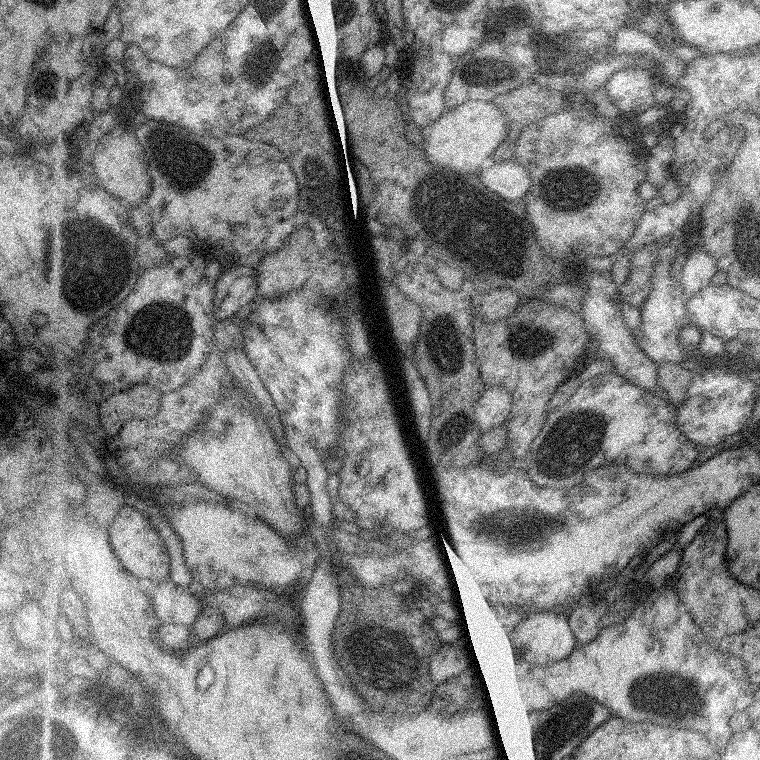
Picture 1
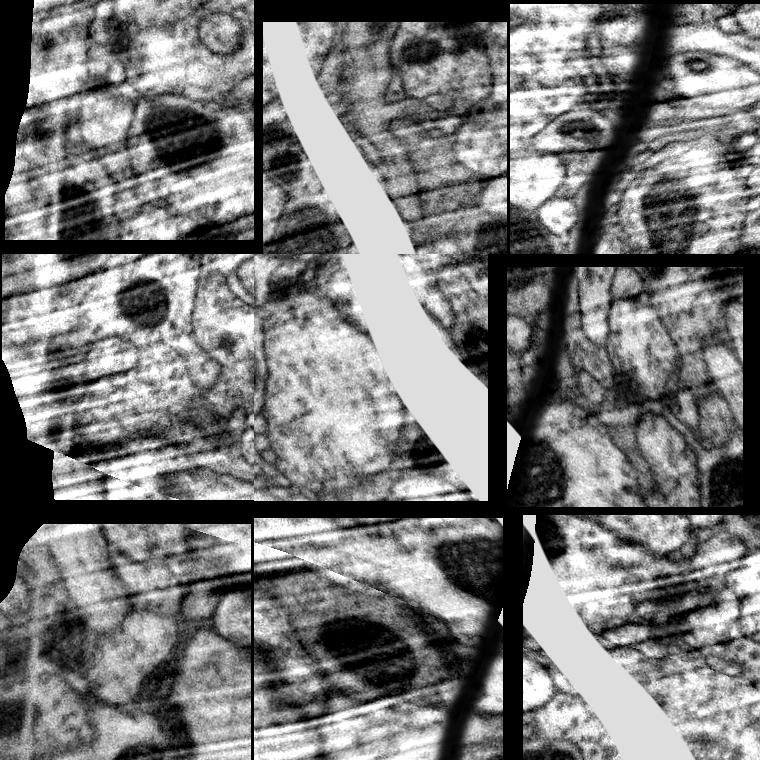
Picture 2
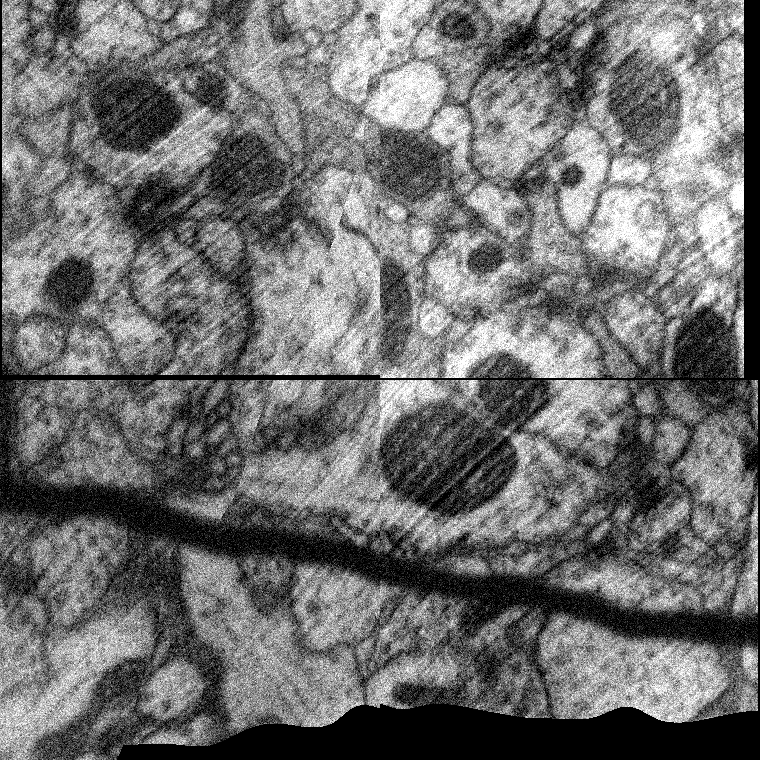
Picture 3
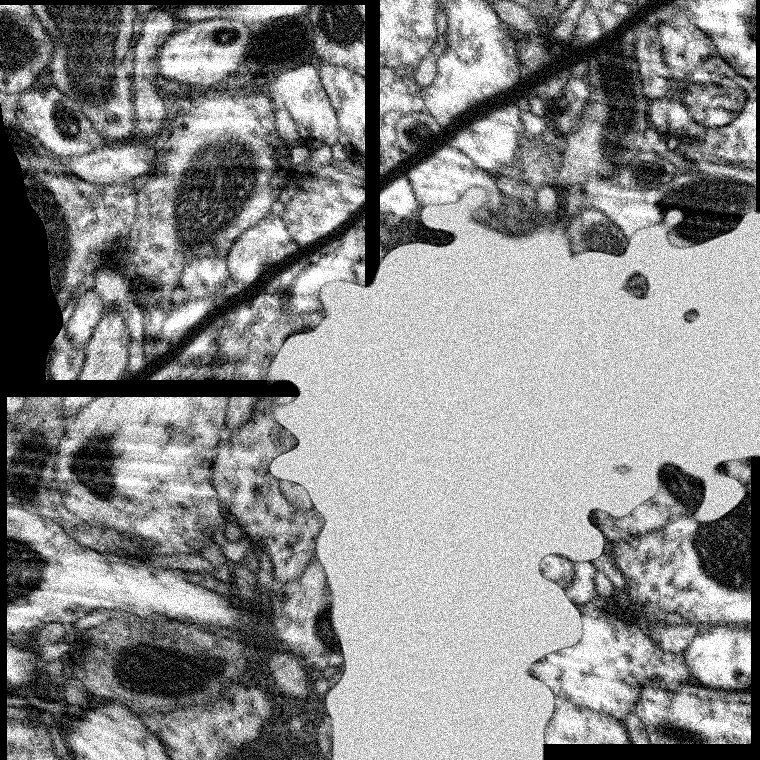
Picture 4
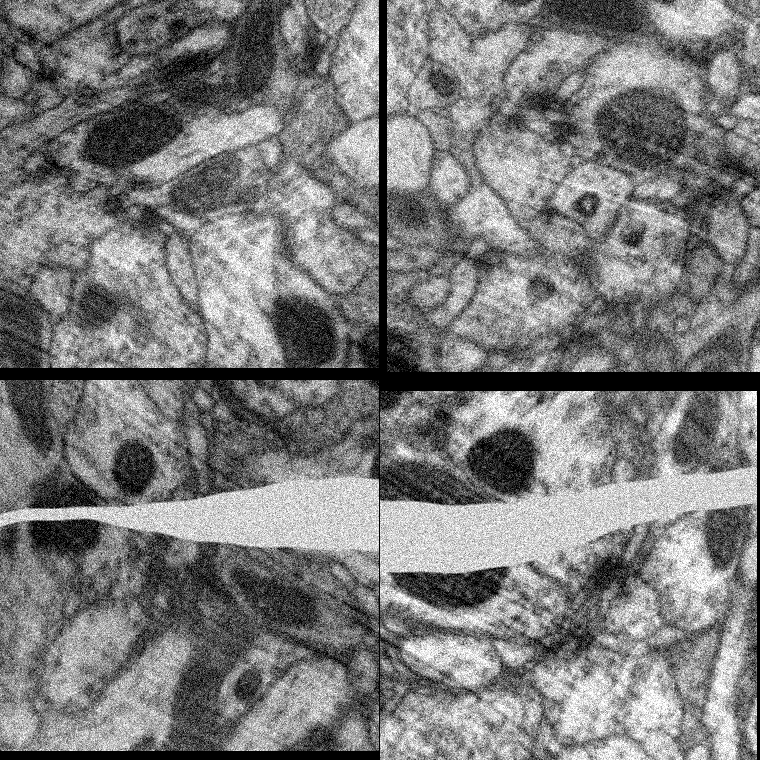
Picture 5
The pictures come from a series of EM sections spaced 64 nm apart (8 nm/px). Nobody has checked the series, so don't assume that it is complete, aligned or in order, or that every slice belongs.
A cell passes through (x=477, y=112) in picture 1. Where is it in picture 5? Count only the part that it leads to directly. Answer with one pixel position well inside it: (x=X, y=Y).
(x=395, y=157)

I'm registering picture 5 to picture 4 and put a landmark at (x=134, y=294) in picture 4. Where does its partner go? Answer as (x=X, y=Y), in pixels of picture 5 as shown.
(x=715, y=198)

